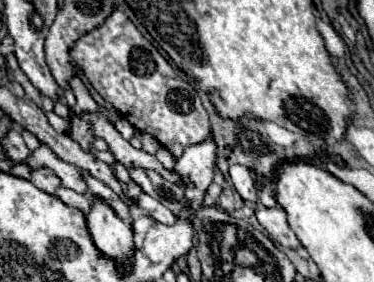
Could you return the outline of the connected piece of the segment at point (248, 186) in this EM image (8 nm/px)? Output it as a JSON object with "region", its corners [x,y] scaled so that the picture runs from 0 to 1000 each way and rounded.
{"region":[[[618,582],[612,589],[612,624],[618,624],[618,645],[623,645],[628,674],[644,688],[650,709],[671,709],[671,716],[687,709],[687,667],[682,667],[682,645],[671,631],[666,596],[639,589],[639,582]]]}

